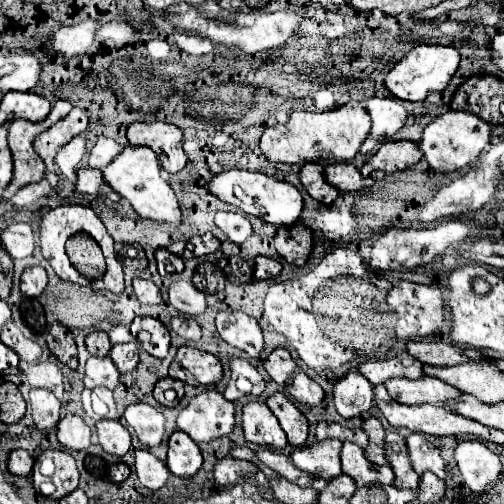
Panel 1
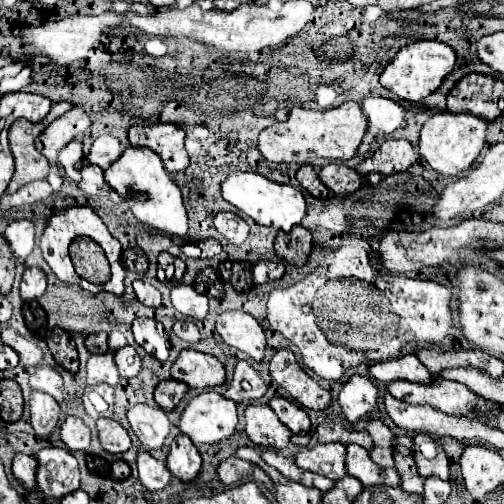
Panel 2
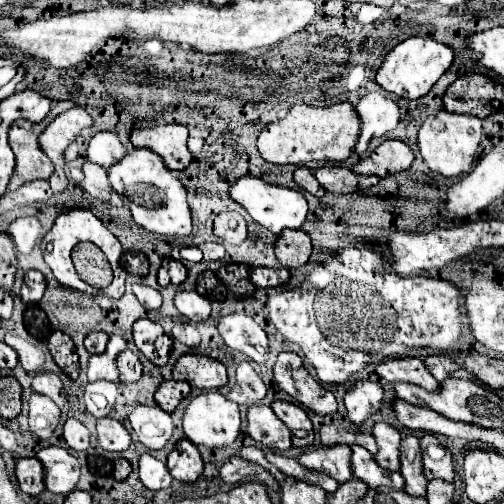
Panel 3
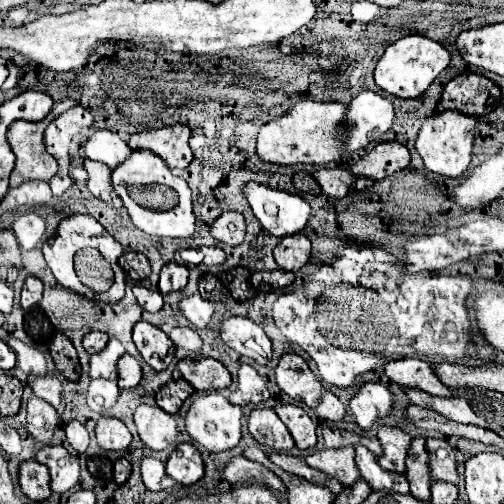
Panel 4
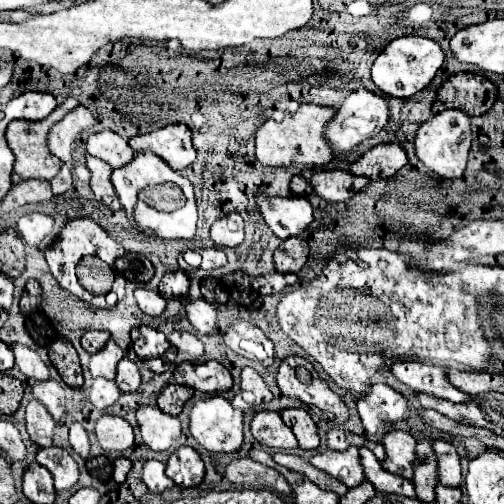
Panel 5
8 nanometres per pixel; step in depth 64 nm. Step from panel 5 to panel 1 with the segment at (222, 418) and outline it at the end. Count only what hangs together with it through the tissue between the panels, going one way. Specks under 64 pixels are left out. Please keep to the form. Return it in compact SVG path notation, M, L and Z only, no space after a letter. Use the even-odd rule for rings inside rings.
M204 390L180 412L178 428L194 442L226 436L234 428L234 404L216 390Z

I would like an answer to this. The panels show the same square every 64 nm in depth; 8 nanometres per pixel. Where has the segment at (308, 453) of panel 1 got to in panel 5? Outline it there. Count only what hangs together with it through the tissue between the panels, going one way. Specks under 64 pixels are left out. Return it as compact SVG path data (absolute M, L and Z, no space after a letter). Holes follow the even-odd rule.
M350 446L342 452L326 450L322 454L314 454L310 458L310 464L322 472L334 476L336 480L340 480L348 488L354 488L356 484L364 482L364 472L360 468L360 456L358 456L356 446Z

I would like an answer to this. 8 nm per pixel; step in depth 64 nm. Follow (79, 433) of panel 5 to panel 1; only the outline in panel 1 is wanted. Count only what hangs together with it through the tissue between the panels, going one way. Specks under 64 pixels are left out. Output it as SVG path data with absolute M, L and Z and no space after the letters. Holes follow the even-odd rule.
M66 414L58 422L58 442L70 450L86 450L90 446L90 426L74 414Z

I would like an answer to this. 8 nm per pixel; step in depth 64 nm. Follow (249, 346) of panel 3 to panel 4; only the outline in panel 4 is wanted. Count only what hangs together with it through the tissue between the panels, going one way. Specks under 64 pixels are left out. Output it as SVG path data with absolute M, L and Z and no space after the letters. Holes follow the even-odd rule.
M234 316L222 322L220 336L224 344L258 364L268 364L272 358L272 342L264 330L250 318Z

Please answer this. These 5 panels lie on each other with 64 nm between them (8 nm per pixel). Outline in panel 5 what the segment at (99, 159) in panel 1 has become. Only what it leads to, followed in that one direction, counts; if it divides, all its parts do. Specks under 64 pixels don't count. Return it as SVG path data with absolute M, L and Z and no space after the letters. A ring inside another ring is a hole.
M110 130L92 134L86 142L86 152L108 162L112 168L128 164L128 160L132 160L134 156L134 150L128 146L128 142Z

